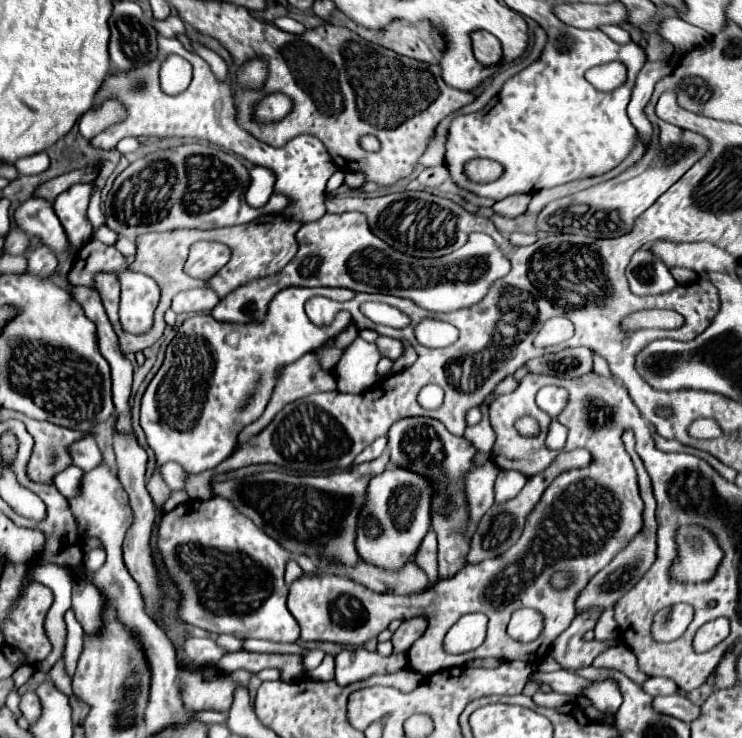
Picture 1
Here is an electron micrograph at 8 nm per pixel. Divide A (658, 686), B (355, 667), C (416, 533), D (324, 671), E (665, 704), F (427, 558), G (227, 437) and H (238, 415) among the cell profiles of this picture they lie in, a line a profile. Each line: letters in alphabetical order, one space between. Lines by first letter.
A
B
C
D
E
F
G H

